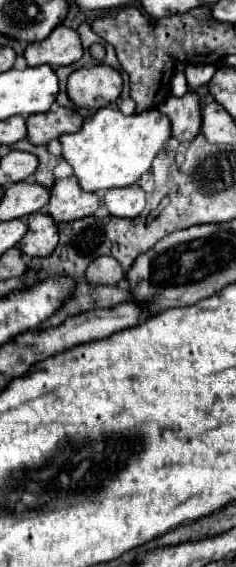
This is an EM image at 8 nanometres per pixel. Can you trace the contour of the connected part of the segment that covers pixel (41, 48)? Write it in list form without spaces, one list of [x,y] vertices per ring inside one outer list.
[[[59,25],[45,41],[29,43],[25,47],[25,59],[29,67],[35,65],[71,65],[83,55],[81,39],[71,27]]]

